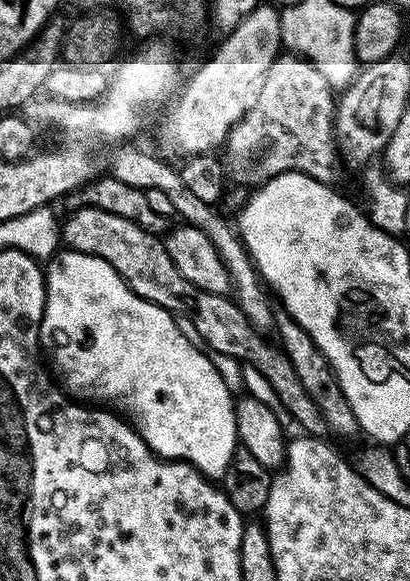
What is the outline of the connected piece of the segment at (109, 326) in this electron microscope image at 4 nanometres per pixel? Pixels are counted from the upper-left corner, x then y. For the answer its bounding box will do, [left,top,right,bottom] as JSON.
[38,250,239,481]

